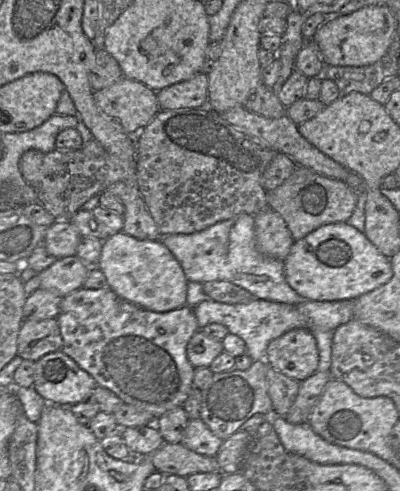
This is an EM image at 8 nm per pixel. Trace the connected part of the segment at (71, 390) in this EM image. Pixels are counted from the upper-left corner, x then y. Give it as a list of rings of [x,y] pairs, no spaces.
[[[62,350],[35,362],[34,389],[48,403],[70,407],[87,401],[97,383]]]

